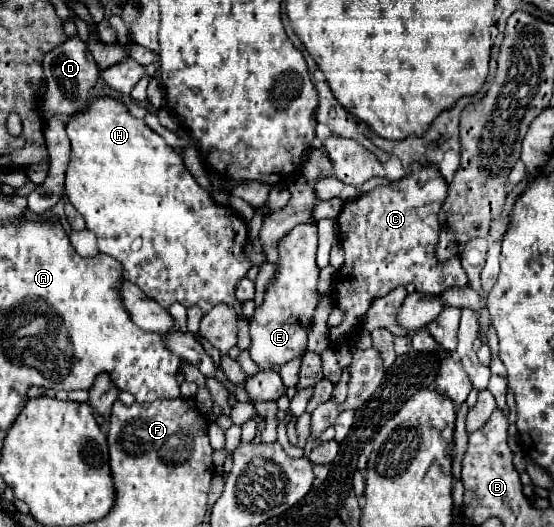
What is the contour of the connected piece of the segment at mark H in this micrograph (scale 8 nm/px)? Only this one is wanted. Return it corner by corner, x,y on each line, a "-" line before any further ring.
97,97
89,101
87,111
73,115
67,121
65,131
71,141
65,195
85,217
87,229
97,235
99,251
115,257
123,265
127,281
135,283
149,299
155,299
163,307
179,301
185,307
199,305
203,313
207,313
217,303
229,303
239,311
235,285
251,267
243,253
247,227
239,217
233,219
231,207
213,201
209,191
205,191
189,173
181,155
149,129
143,119
131,117
125,103
113,97

